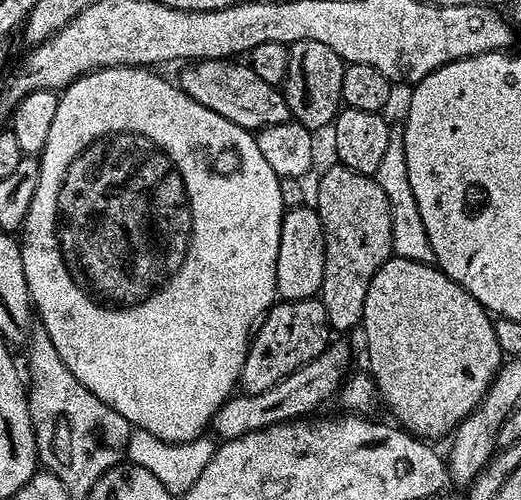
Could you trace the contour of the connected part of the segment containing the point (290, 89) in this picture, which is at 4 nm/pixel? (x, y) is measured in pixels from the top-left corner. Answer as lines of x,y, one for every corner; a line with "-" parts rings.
298,41
289,46
287,54
289,67
281,92
292,118
312,131
323,129
326,125
328,128
339,116
339,110
343,105
341,83
345,63
337,55
337,51
325,47
325,43

